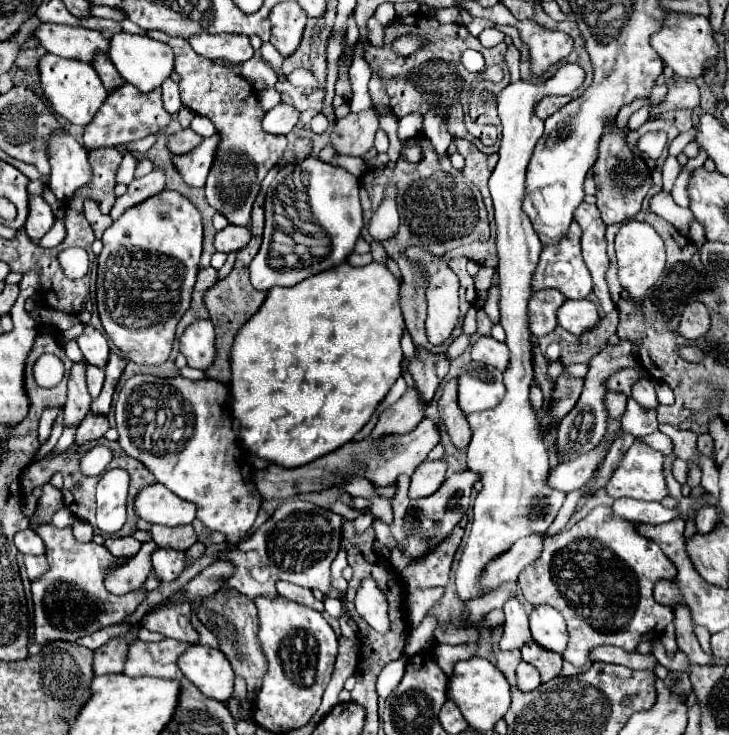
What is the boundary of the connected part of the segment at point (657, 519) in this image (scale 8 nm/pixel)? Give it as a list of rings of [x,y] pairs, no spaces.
[[[616,498],[612,504],[612,512],[630,522],[644,524],[662,524],[676,518],[676,510],[664,508],[660,502],[642,502],[634,498]]]

